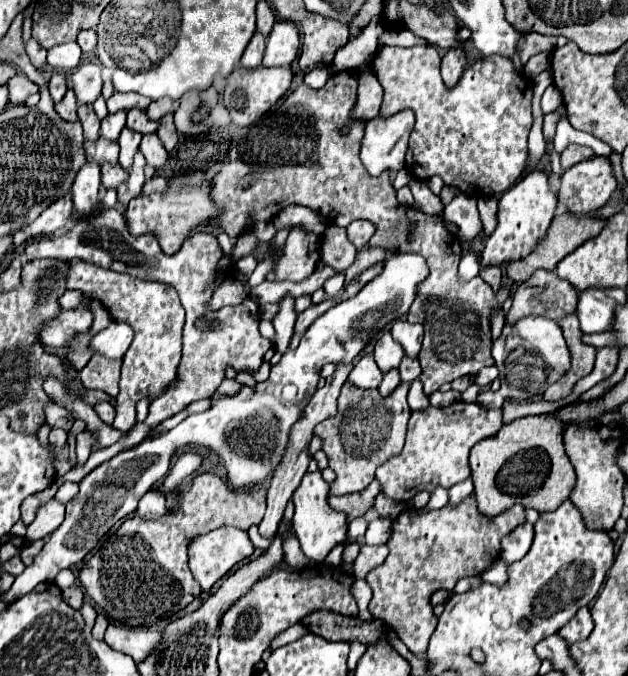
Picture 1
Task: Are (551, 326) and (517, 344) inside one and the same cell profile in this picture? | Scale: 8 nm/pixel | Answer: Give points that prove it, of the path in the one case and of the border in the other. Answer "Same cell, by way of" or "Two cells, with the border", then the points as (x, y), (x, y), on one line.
Same cell, by way of (522, 343)

